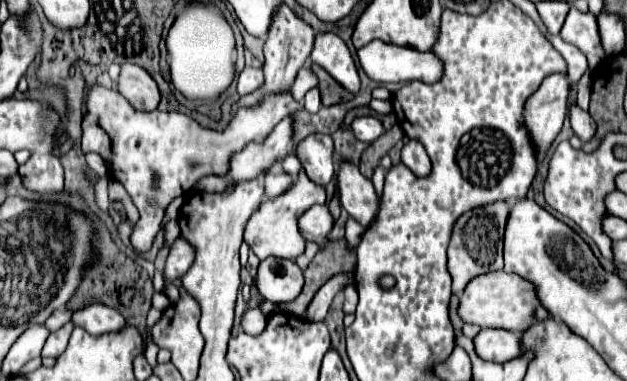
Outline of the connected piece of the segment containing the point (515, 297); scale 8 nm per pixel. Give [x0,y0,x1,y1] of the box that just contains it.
[460,271,538,333]

